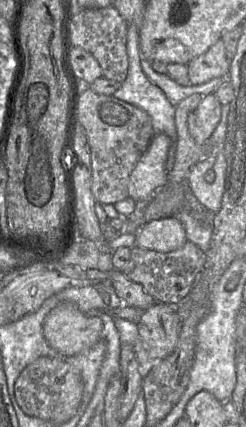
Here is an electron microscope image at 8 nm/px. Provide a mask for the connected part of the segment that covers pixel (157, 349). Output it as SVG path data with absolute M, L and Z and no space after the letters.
M155 303L143 311L137 324L140 339L149 354L151 368L175 349L181 320L175 306Z

